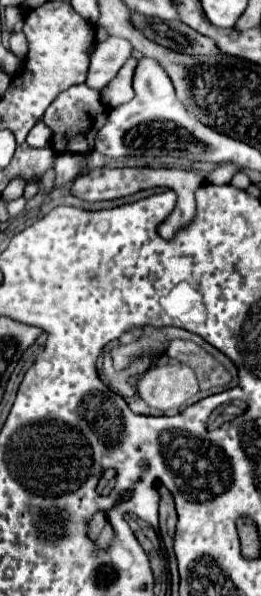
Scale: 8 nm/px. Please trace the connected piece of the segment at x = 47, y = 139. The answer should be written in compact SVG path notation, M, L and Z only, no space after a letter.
M38 122L30 132L28 132L28 138L26 138L28 146L32 148L48 148L52 144L52 132L50 128L44 124L44 122Z

